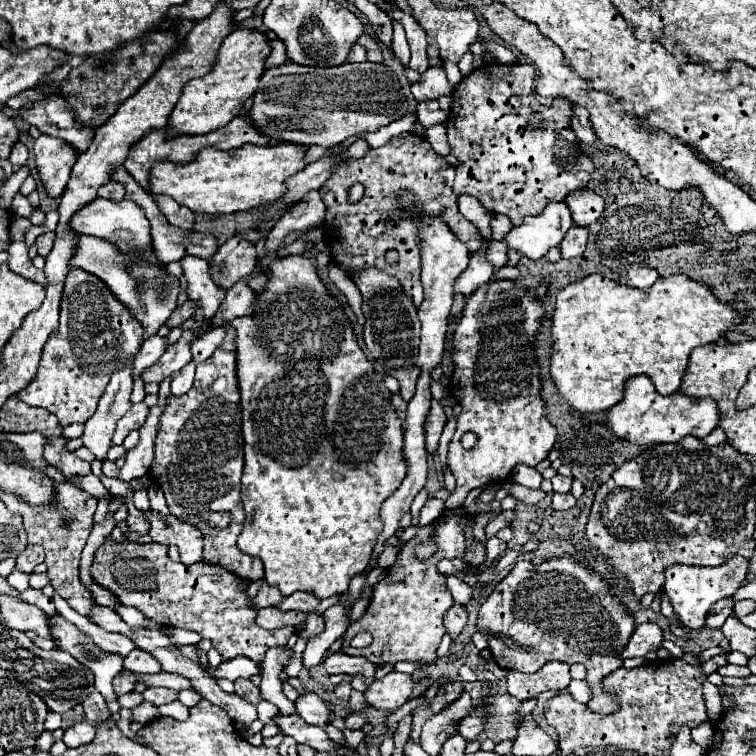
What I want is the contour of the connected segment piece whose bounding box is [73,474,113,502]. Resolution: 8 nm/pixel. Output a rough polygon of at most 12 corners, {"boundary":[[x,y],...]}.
{"boundary":[[97,476],[73,480],[97,500],[111,502],[113,496]]}

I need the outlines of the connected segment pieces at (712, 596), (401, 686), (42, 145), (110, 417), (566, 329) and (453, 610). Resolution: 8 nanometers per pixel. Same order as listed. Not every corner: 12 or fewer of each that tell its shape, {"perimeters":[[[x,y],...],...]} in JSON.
{"perimeters":[[[747,560],[673,564],[663,594],[687,628],[745,582]],[[403,672],[377,678],[365,700],[377,710],[395,710],[413,694]],[[35,138],[39,178],[59,198],[77,160],[71,144]],[[131,364],[111,376],[83,446],[103,460],[131,408]],[[705,284],[561,288],[551,380],[605,412],[647,374],[675,394],[689,352],[741,318]],[[453,604],[445,614],[445,630],[453,640],[459,636],[467,612]]]}

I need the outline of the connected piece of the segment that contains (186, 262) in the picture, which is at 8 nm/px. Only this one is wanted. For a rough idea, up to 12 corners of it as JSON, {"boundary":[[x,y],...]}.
{"boundary":[[181,258],[193,318],[213,318],[225,290],[215,286],[209,264]]}

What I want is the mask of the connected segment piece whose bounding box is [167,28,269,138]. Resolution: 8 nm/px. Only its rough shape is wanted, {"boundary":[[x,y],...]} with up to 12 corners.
{"boundary":[[233,30],[209,74],[189,80],[167,136],[199,136],[241,114],[269,56]]}

